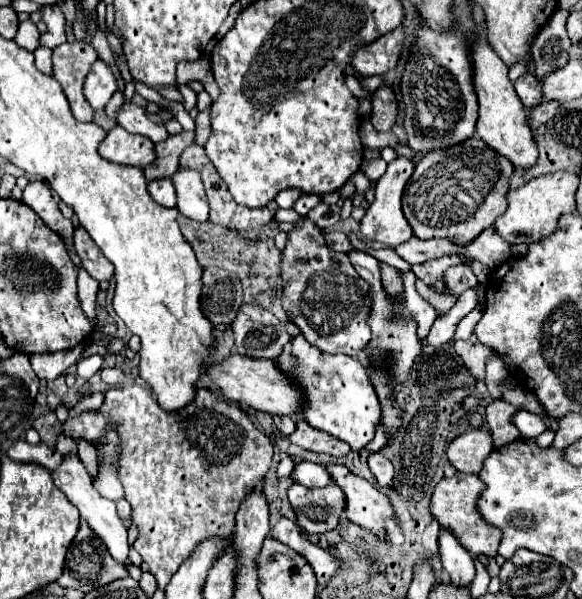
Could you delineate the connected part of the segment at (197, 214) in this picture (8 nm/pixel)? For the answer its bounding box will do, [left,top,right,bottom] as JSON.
[172,168,208,222]

